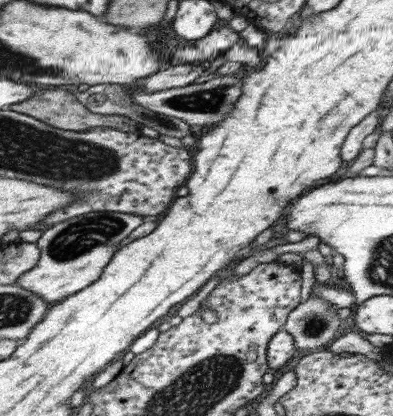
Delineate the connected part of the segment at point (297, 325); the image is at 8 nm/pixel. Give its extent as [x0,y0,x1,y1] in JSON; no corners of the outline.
[282,294,341,350]

